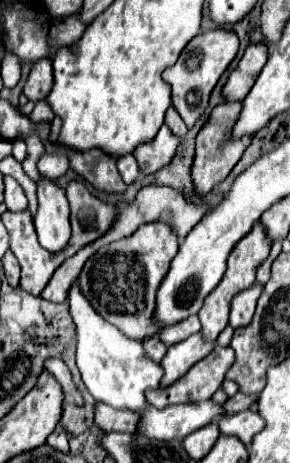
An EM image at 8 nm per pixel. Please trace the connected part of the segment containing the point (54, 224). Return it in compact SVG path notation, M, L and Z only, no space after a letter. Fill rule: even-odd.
M48 178L38 180L38 214L34 228L38 242L48 252L62 252L70 240L70 208L64 188L56 186Z

